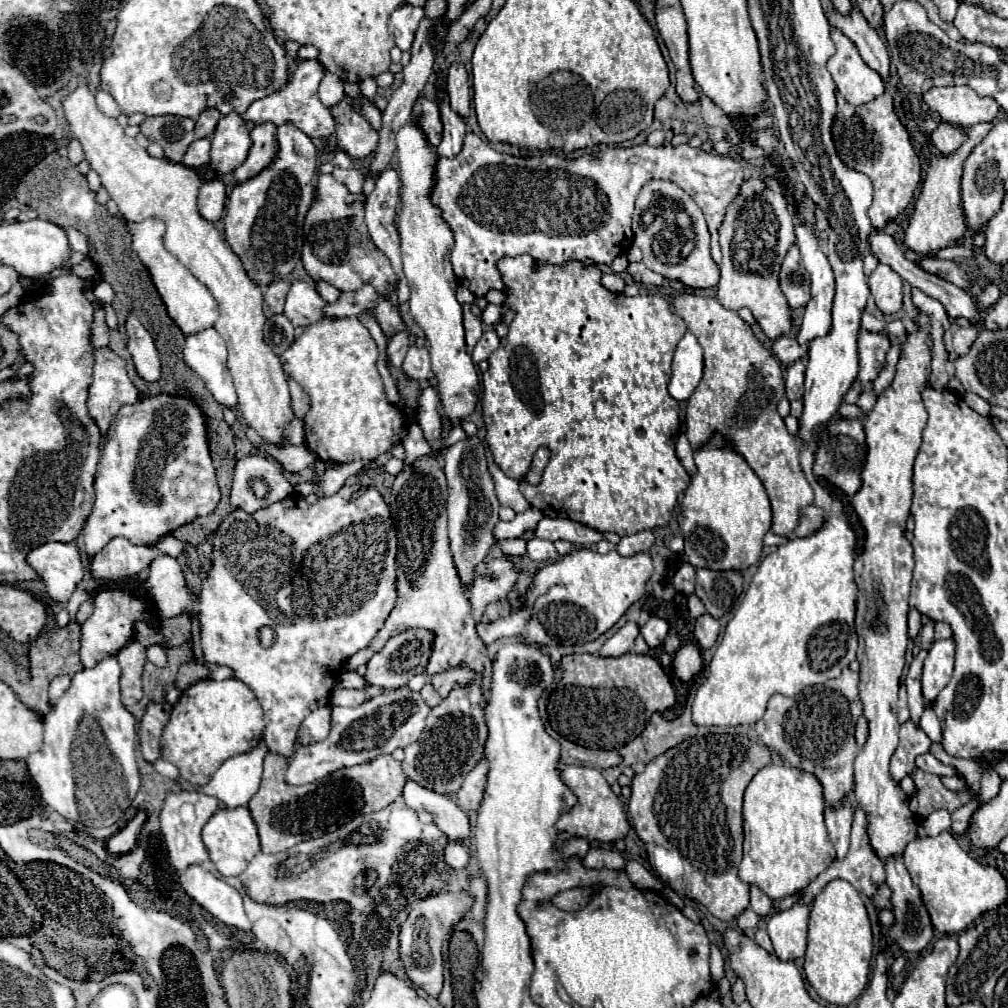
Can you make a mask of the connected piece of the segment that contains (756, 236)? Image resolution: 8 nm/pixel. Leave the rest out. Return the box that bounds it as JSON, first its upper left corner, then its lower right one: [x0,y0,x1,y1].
[718,177,794,341]

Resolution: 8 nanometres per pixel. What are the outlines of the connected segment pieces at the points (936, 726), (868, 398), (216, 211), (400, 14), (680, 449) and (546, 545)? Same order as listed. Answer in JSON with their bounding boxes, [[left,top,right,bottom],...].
[[920,707,940,741],[858,389,876,413],[198,179,226,223],[390,5,424,51],[676,433,696,477],[526,537,560,561]]

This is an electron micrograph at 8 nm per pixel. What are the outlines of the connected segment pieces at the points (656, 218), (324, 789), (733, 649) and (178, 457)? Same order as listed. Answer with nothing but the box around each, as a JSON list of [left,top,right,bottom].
[[634,181,718,289],[248,751,408,853],[692,515,858,727],[82,393,222,555]]

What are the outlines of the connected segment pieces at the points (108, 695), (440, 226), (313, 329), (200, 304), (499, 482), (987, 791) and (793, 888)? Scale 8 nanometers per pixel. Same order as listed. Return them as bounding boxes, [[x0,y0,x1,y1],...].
[[26,657,140,827],[396,119,480,421],[280,317,408,463],[128,219,218,335],[486,449,530,513],[980,769,1002,803],[738,763,836,899]]

